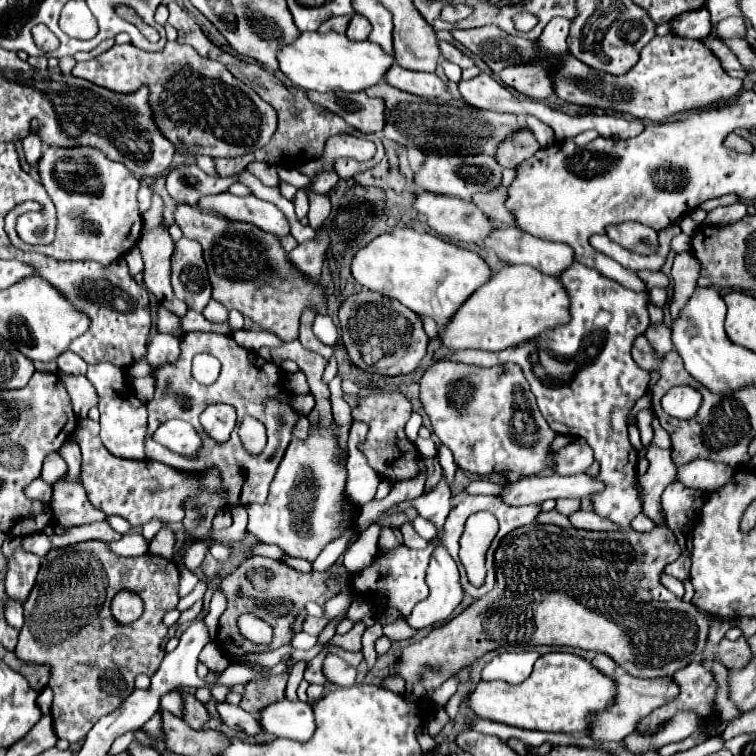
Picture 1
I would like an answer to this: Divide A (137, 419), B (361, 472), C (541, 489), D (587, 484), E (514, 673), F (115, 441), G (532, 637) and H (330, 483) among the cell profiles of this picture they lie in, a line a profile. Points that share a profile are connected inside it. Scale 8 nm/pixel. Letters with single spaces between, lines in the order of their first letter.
A F
B
C D
E
G
H

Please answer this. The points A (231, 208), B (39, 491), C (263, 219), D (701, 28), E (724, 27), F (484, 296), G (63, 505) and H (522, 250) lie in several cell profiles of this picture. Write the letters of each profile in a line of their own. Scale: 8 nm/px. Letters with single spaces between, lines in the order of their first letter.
A C
B
D
E
F
G
H

